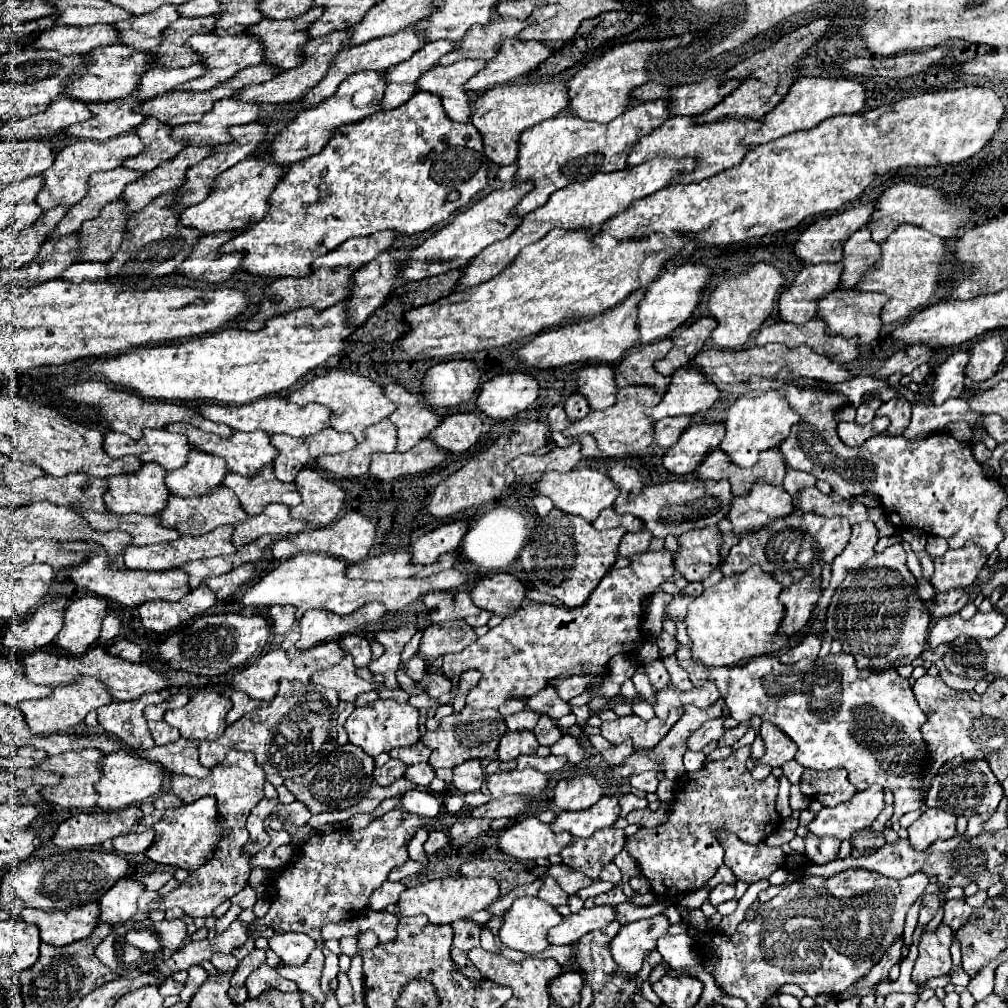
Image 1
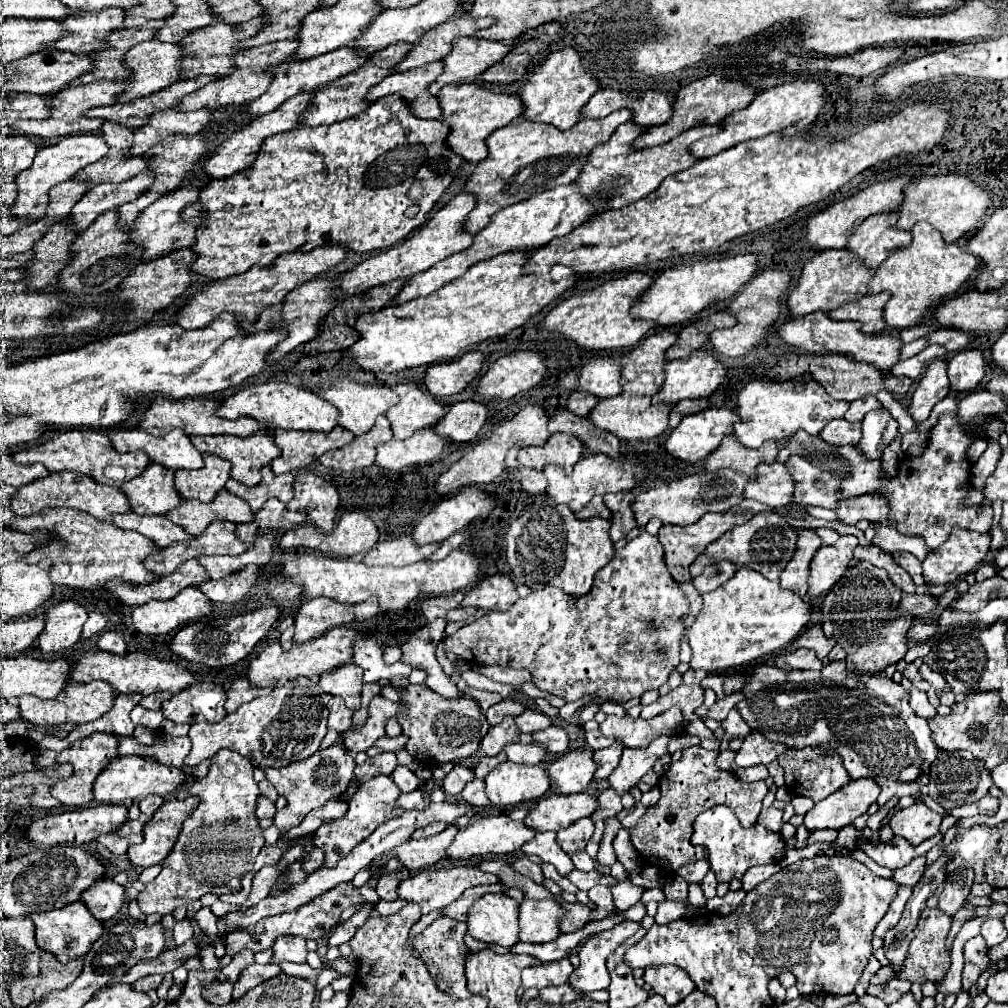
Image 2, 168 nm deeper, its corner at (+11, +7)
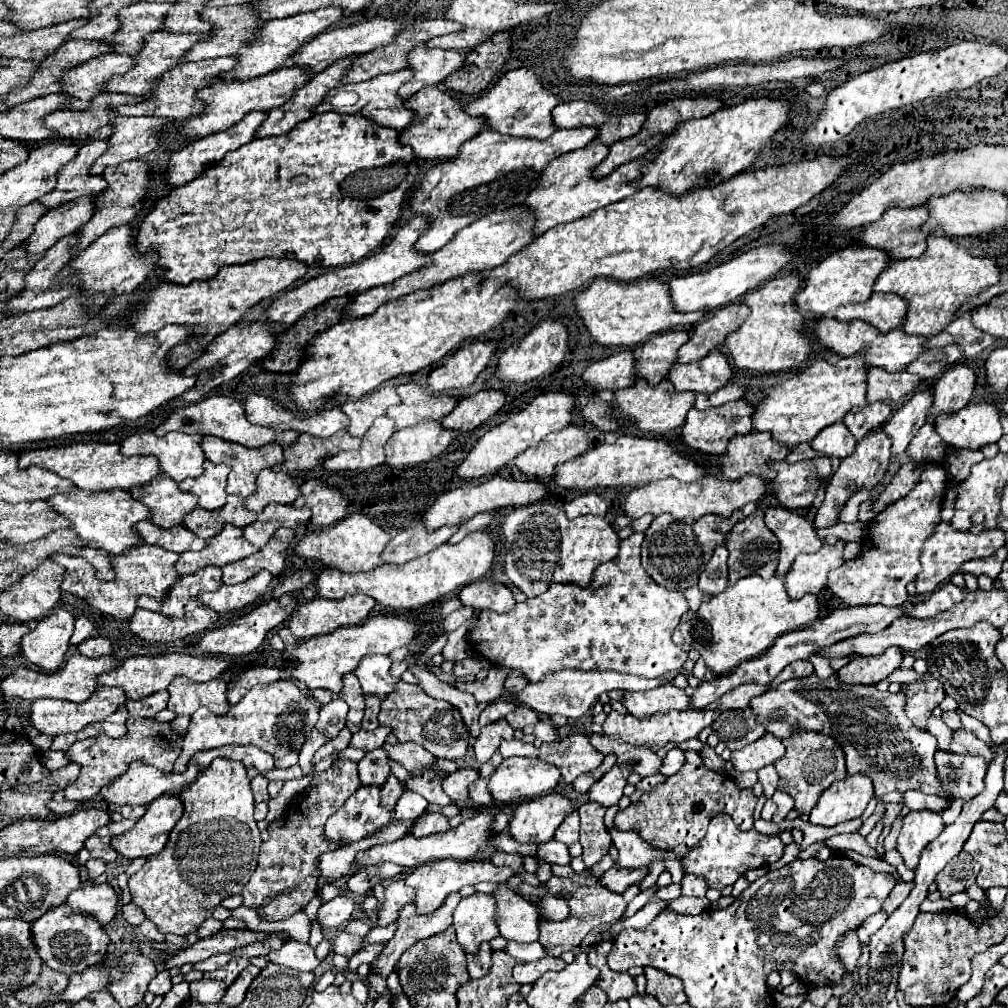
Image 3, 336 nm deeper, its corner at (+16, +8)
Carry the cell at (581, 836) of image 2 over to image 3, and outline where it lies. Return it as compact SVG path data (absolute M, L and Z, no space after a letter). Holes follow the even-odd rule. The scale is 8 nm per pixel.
M572 811L564 821L562 825L556 829L554 833L554 839L556 841L562 841L566 845L572 845L578 841L578 829L580 829L580 817L578 817L578 811Z

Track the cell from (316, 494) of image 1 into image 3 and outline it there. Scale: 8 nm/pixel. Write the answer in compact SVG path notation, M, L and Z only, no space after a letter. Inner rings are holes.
M310 479L300 485L300 497L292 503L292 507L302 509L308 507L312 511L312 523L316 527L328 527L340 521L346 515L348 499L332 487L318 479Z

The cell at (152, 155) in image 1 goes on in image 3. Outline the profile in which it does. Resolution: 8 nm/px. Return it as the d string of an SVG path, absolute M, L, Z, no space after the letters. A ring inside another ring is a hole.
M92 139L92 143L84 143L78 151L78 157L60 169L56 187L48 195L44 195L40 203L54 209L72 199L84 195L98 195L100 191L104 191L106 181L102 181L100 175L90 175L90 167L104 153L104 147L106 141L102 139Z

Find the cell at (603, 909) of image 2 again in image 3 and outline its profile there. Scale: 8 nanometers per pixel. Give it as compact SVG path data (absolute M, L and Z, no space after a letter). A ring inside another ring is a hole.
M586 871L580 873L580 875L574 875L574 877L558 877L553 875L550 881L542 883L542 887L532 887L532 885L524 883L518 893L522 897L532 897L532 899L538 899L542 895L565 897L565 893L572 893L572 899L570 899L570 917L566 921L554 923L554 921L544 921L540 917L540 943L548 949L548 955L552 955L552 957L560 957L564 951L576 949L582 943L582 939L592 929L596 929L600 925L616 923L622 917L622 913L624 913L624 909L628 905L622 899L622 895L612 893L606 887L602 887L598 883L598 877L588 875Z

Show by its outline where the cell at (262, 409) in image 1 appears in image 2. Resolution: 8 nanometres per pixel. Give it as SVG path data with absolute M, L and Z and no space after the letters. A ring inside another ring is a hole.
M267 382L261 386L249 386L229 400L221 404L221 410L217 410L219 416L225 416L229 420L235 420L237 416L257 416L263 424L273 424L273 428L283 430L313 430L313 432L331 432L337 426L339 410L329 404L327 400L319 398L315 392L285 384L285 382Z

